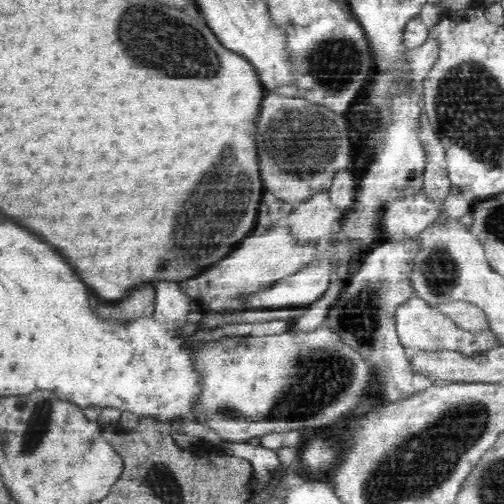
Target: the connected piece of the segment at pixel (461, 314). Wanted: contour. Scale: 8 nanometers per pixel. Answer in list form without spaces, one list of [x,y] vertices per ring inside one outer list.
[[[445,301],[438,304],[437,308],[460,328],[470,329],[472,332],[478,329],[490,329],[485,312],[478,305],[463,301]]]

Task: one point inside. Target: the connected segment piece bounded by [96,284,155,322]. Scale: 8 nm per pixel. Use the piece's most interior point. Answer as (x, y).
(141, 304)

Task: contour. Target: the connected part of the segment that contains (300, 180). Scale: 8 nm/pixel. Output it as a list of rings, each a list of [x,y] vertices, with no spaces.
[[[267,91],[263,96],[260,114],[256,122],[255,140],[260,163],[261,181],[280,202],[300,206],[312,196],[328,192],[337,170],[353,168],[350,162],[358,156],[358,130],[348,126],[347,113],[342,115],[322,105],[312,104],[306,99],[287,97],[274,91]]]

